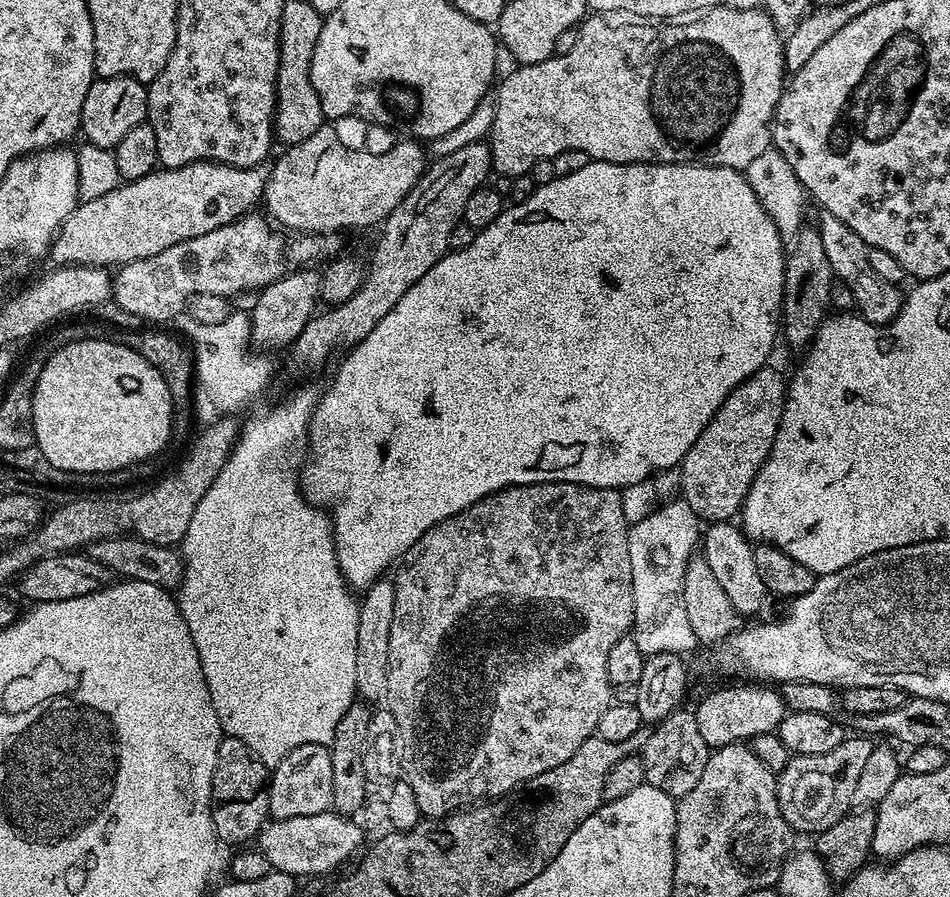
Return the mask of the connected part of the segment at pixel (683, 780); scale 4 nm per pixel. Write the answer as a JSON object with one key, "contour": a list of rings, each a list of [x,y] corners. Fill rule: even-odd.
{"contour":[[[695,711],[672,712],[648,732],[648,741],[642,749],[644,782],[662,790],[670,797],[684,796],[690,790],[694,790],[698,778],[702,778],[702,770],[706,770],[709,755],[708,744],[702,742],[702,734],[698,734]]]}

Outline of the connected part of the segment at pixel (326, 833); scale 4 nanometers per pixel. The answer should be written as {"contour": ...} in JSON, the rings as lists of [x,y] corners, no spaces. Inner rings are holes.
{"contour":[[[331,810],[322,814],[272,820],[261,830],[258,847],[277,872],[285,872],[297,878],[324,878],[327,872],[334,871],[339,864],[361,851],[360,843],[364,840],[364,832],[356,822],[355,819]]]}

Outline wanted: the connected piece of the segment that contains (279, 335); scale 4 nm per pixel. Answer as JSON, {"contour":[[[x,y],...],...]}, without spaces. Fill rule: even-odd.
{"contour":[[[315,267],[300,268],[296,272],[287,272],[281,280],[259,289],[256,305],[250,311],[252,322],[251,343],[257,349],[284,348],[287,349],[302,334],[305,326],[317,315],[320,300],[321,273]]]}

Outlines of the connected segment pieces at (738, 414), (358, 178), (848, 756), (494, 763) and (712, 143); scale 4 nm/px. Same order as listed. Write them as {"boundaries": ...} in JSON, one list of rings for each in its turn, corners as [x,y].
{"boundaries":[[[[772,367],[750,374],[729,394],[678,465],[682,499],[701,521],[728,522],[743,509],[746,494],[774,446],[786,399],[786,376]]],[[[331,127],[314,130],[314,134],[306,138],[306,142],[285,147],[284,153],[277,158],[276,165],[271,165],[262,204],[263,207],[268,207],[267,215],[289,233],[340,234],[343,233],[343,228],[372,228],[375,224],[376,227],[383,225],[394,206],[398,206],[398,202],[402,202],[402,198],[410,194],[412,187],[424,174],[426,152],[415,139],[404,138],[401,144],[396,144],[385,152],[355,152],[340,141],[339,134]]],[[[852,734],[834,746],[830,754],[793,755],[789,759],[788,765],[776,777],[776,797],[782,818],[786,818],[793,833],[822,833],[850,811],[858,774],[862,774],[862,766],[866,766],[866,758],[870,758],[873,747],[871,739]]],[[[542,482],[541,484],[515,484],[509,488],[498,490],[494,494],[484,496],[478,502],[474,502],[466,510],[438,522],[399,561],[395,569],[394,583],[396,593],[394,594],[394,622],[390,622],[390,658],[388,664],[388,673],[386,674],[386,684],[384,696],[386,697],[386,707],[389,712],[394,714],[395,720],[398,721],[398,730],[400,735],[400,771],[403,779],[408,781],[410,790],[414,790],[414,798],[420,807],[421,817],[439,818],[447,816],[449,812],[455,812],[463,809],[465,806],[473,803],[472,796],[476,798],[504,798],[521,786],[528,783],[529,780],[538,778],[538,774],[546,774],[546,770],[554,770],[554,766],[562,766],[586,738],[590,738],[598,726],[598,718],[602,718],[602,710],[606,710],[608,705],[614,700],[614,686],[608,680],[606,674],[606,657],[610,654],[610,646],[618,642],[618,638],[629,635],[633,627],[634,616],[634,590],[631,586],[631,568],[630,552],[627,549],[629,522],[626,514],[622,510],[622,498],[620,492],[615,488],[591,488],[581,484],[571,484],[570,482]]],[[[717,6],[707,9],[695,18],[683,22],[628,22],[611,24],[611,19],[592,14],[576,28],[577,41],[571,51],[537,64],[513,67],[513,72],[499,81],[494,92],[494,122],[490,133],[492,167],[499,175],[527,176],[536,159],[554,159],[566,150],[582,150],[592,160],[605,160],[615,164],[713,164],[723,168],[747,170],[750,162],[758,158],[772,144],[772,115],[784,93],[786,69],[784,67],[784,40],[781,29],[771,16],[758,8],[729,8]]]]}

